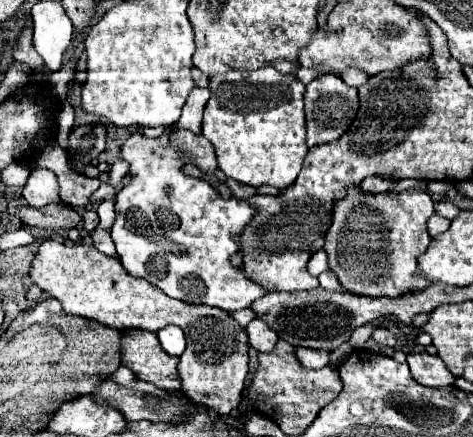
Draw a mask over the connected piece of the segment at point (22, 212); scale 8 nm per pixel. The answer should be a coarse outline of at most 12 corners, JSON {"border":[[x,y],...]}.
{"border":[[68,204],[20,206],[22,224],[48,232],[76,228],[80,212]]}

